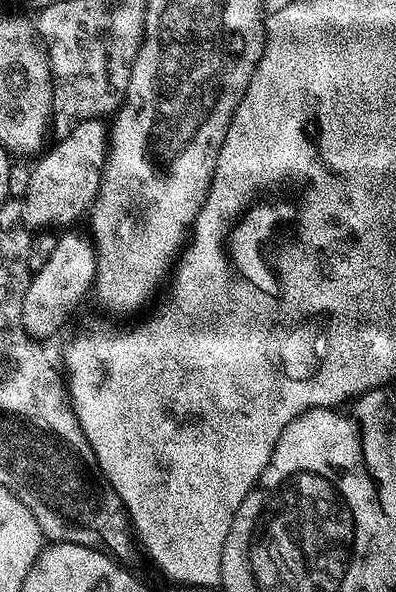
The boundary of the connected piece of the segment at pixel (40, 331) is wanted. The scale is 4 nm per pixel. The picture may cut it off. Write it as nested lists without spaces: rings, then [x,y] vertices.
[[[69,230],[64,234],[58,235],[55,254],[51,254],[50,260],[43,265],[43,270],[32,273],[29,277],[29,285],[23,298],[23,326],[27,334],[35,340],[42,342],[48,341],[48,336],[53,336],[69,320],[69,315],[81,304],[81,299],[85,295],[90,295],[91,287],[97,277],[97,250],[88,235],[80,236],[79,233]]]

